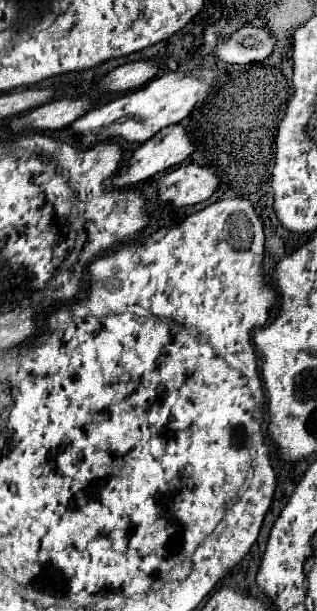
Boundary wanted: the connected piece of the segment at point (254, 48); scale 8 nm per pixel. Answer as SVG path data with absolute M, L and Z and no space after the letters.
M242 27L232 33L228 41L220 41L216 47L216 57L226 63L256 63L272 55L274 41L272 35L258 27Z

